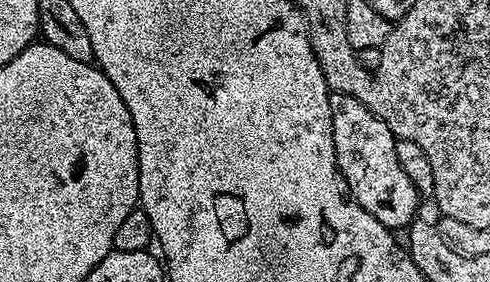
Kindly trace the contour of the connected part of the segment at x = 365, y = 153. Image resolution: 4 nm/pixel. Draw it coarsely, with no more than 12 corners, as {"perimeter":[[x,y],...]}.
{"perimeter":[[332,95],[335,161],[351,198],[406,229],[421,197],[389,126]]}

